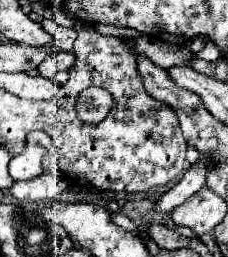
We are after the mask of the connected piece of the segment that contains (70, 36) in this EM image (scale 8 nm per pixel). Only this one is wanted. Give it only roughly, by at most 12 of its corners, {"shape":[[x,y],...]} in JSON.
{"shape":[[59,29],[55,47],[59,51],[71,51],[77,31]]}

